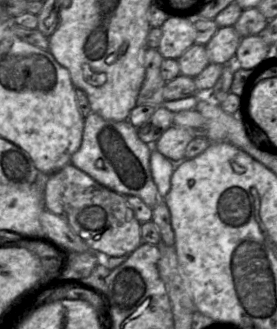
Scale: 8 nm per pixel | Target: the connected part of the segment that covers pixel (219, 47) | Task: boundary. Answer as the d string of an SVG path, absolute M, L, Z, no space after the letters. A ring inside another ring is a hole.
M234 26L219 27L205 45L210 63L221 65L234 63L235 53L241 39Z

